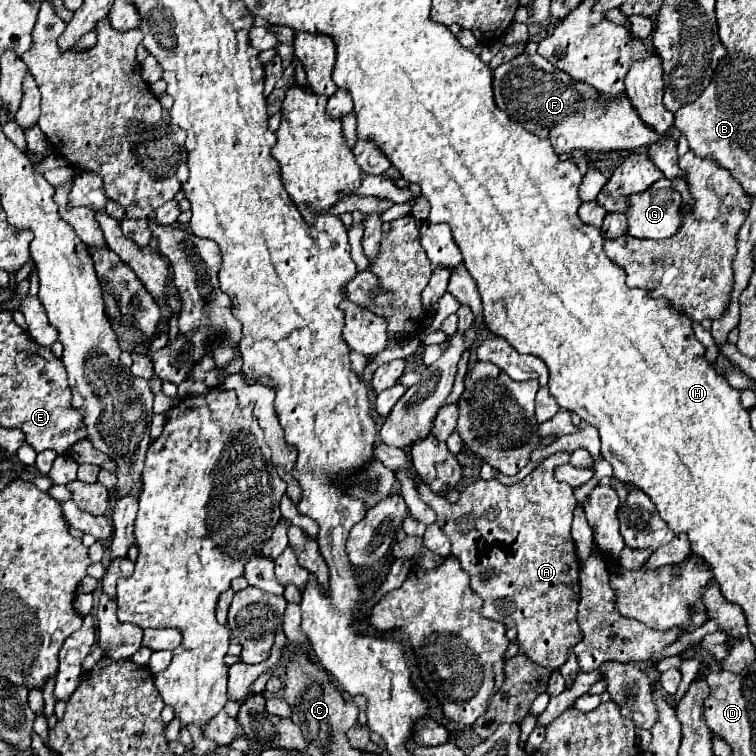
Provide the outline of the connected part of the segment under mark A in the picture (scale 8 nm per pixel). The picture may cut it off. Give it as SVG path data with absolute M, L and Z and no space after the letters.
M378 445L374 449L374 457L380 459L386 467L390 467L394 473L406 471L412 477L420 499L436 511L436 525L446 533L452 543L450 555L460 561L460 567L470 575L472 591L484 601L482 617L502 619L506 627L514 627L518 631L518 655L526 655L530 661L552 671L564 665L568 649L574 647L582 637L576 623L576 607L580 599L580 561L570 535L576 499L572 495L572 487L568 483L556 481L554 477L554 469L558 465L566 465L570 461L570 455L570 451L558 451L546 457L530 475L526 475L514 485L504 485L498 479L480 479L476 483L470 483L460 493L460 499L456 503L448 503L446 497L432 493L424 483L420 483L420 477L412 469L410 457L404 449L388 445Z

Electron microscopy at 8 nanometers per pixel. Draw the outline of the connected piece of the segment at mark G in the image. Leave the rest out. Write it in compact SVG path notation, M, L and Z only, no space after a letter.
M668 179L652 183L642 195L628 197L628 235L642 239L666 239L680 227L682 197Z

